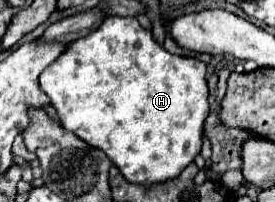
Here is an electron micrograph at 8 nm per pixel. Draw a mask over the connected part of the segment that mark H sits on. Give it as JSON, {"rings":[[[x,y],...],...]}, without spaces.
{"rings":[[[105,16],[87,38],[71,42],[39,80],[63,128],[103,150],[129,182],[151,186],[175,178],[201,150],[203,122],[209,114],[205,62],[167,52],[135,16]]]}

